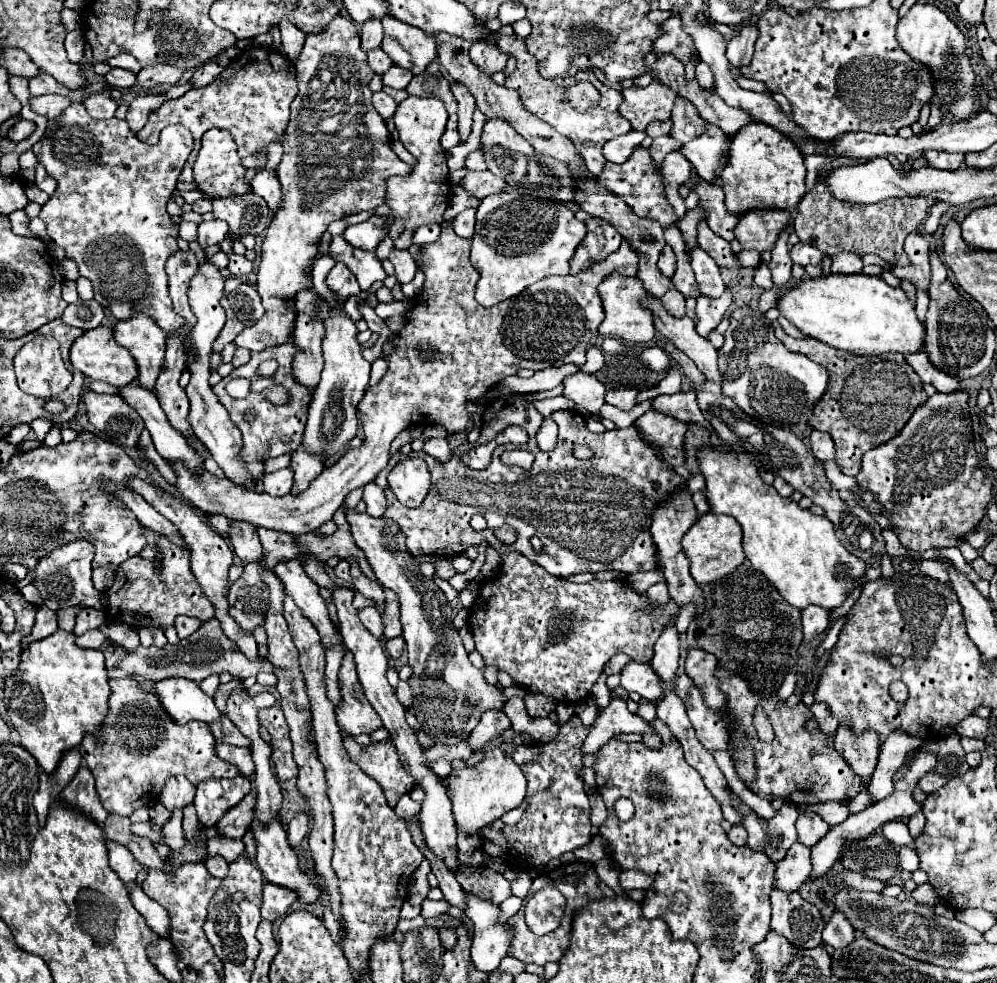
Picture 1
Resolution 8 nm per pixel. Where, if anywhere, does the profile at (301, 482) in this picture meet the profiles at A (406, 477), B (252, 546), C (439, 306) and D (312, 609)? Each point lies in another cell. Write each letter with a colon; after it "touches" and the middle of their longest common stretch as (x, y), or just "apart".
A: apart
B: apart
C: touches (309, 484)
D: apart

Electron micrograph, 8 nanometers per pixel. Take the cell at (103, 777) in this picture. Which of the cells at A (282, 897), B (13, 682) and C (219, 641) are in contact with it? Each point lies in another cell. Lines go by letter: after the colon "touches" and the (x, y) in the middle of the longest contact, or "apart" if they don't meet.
A: apart
B: touches (108, 705)
C: touches (125, 676)

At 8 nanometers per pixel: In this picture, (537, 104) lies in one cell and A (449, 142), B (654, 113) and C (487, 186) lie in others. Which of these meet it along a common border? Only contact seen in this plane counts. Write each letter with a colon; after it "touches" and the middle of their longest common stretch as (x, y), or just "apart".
A: apart
B: touches (621, 113)
C: apart

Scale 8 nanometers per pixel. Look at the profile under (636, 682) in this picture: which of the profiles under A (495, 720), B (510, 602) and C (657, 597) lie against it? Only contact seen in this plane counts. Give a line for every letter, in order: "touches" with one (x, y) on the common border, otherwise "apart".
A: apart
B: touches (642, 661)
C: apart

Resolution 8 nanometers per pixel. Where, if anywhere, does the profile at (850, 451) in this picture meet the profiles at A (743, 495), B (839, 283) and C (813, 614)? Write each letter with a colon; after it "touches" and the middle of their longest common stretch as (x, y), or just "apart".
A: apart
B: touches (851, 351)
C: apart

